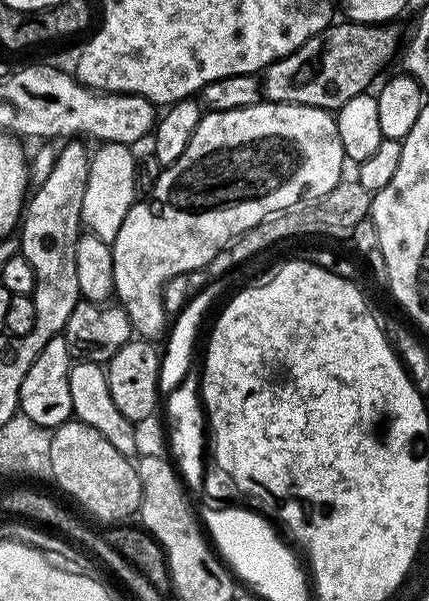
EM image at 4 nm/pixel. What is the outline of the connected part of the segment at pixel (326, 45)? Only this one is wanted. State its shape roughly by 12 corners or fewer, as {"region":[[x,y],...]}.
{"region":[[334,22],[261,73],[272,104],[336,112],[402,37]]}

